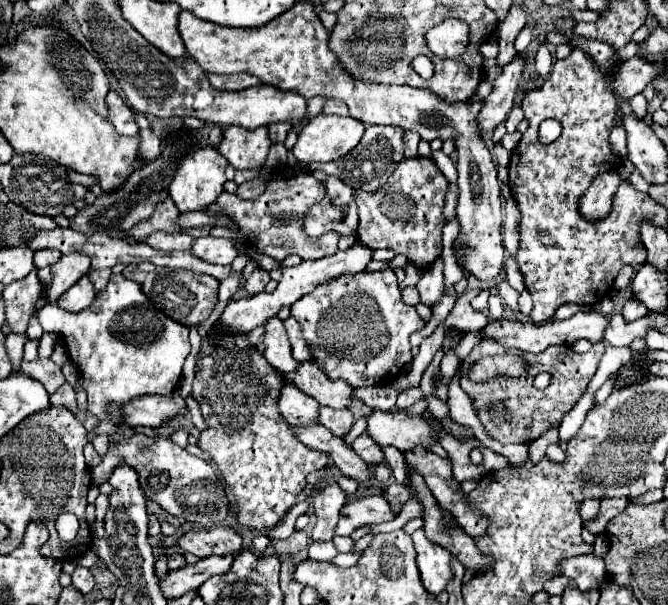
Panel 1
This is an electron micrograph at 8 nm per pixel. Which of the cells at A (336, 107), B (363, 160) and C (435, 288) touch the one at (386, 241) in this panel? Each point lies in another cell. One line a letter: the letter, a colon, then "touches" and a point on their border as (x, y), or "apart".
A: apart
B: touches (384, 182)
C: touches (432, 264)

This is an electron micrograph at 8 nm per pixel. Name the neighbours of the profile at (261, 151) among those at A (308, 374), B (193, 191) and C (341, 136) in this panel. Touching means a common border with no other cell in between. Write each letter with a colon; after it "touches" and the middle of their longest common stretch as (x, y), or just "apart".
A: apart
B: touches (222, 155)
C: apart

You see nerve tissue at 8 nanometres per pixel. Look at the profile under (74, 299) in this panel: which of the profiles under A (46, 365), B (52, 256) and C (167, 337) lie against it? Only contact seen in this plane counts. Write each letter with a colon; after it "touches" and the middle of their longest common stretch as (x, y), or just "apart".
A: apart
B: apart
C: touches (80, 310)

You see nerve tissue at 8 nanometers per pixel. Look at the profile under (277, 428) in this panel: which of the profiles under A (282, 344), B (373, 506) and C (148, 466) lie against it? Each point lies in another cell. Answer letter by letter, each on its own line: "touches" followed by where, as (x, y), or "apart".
A: touches (270, 364)
B: apart
C: touches (219, 475)

